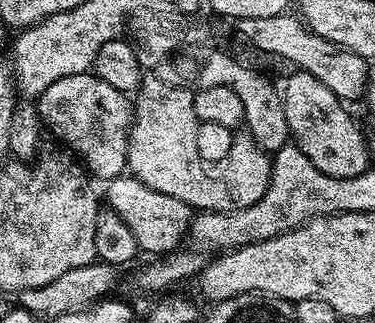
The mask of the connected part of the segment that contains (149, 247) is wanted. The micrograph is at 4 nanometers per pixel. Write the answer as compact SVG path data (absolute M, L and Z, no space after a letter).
M122 175L108 182L105 193L108 208L118 213L128 230L135 235L135 242L142 254L169 255L178 248L182 240L186 240L191 224L191 210L187 203L175 199L171 195L163 195L163 191L155 191L147 187L138 177Z

